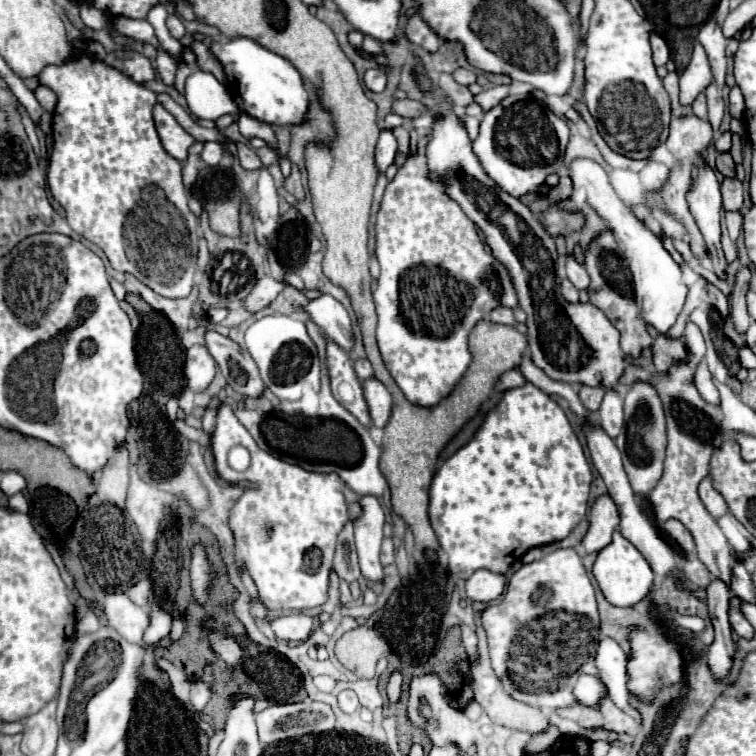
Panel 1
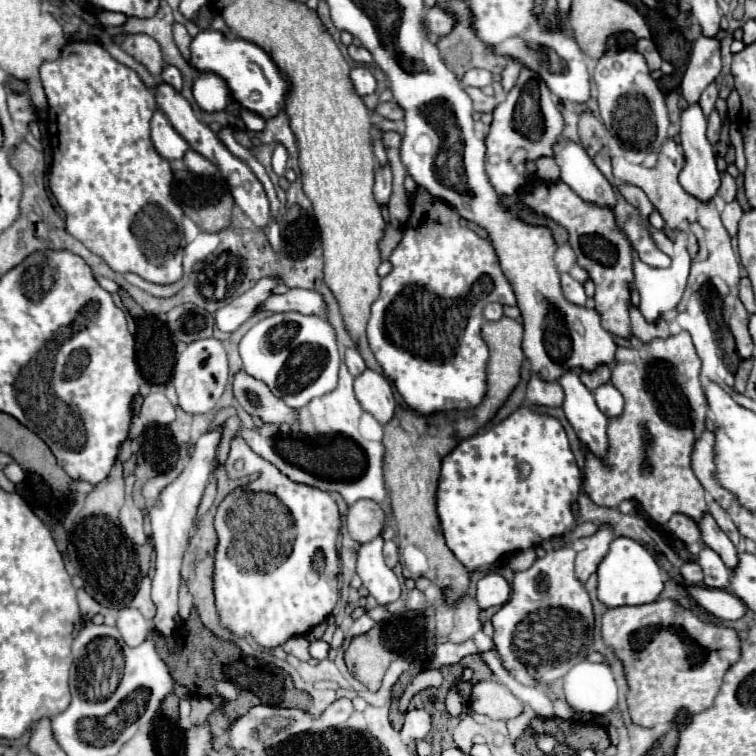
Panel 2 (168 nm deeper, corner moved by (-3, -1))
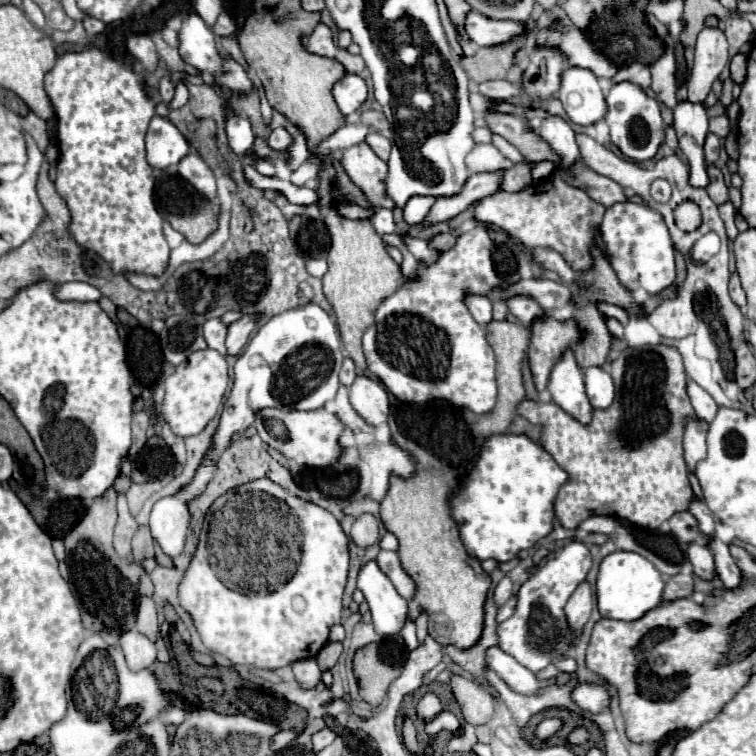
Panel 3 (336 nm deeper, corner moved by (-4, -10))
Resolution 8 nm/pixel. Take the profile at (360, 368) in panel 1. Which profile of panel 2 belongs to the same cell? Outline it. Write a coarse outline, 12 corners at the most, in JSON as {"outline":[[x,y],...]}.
{"outline":[[343,349],[345,365],[353,377],[365,371],[357,349]]}

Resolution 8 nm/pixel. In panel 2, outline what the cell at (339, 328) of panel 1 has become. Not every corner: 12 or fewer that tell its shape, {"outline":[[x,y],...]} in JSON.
{"outline":[[307,289],[271,295],[257,309],[271,313],[321,313],[325,301]]}

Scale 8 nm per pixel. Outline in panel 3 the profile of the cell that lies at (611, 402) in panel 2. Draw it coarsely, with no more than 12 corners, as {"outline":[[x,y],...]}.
{"outline":[[586,368],[592,408],[614,402],[614,382],[604,368]]}

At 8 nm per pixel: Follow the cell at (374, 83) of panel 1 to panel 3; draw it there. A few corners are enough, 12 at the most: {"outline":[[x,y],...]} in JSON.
{"outline":[[346,74],[336,82],[338,108],[348,116],[364,106],[368,86]]}

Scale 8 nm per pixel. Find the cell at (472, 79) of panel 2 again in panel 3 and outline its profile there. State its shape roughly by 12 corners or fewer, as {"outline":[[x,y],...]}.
{"outline":[[506,80],[482,82],[480,94],[504,100],[522,94],[520,84]]}

